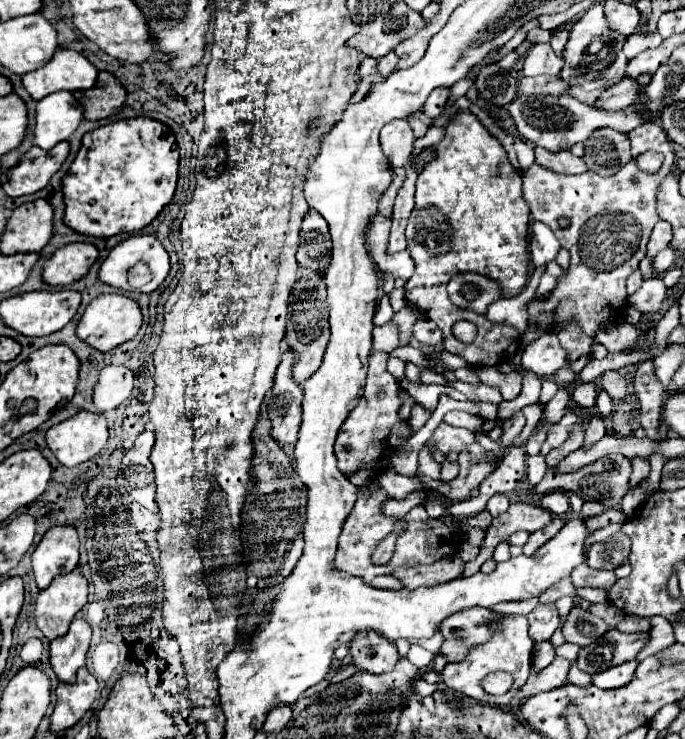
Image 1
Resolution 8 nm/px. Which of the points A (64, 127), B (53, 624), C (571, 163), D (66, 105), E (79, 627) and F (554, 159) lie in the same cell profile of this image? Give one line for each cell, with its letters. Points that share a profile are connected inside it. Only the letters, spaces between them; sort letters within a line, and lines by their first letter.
A D
B
C F
E

